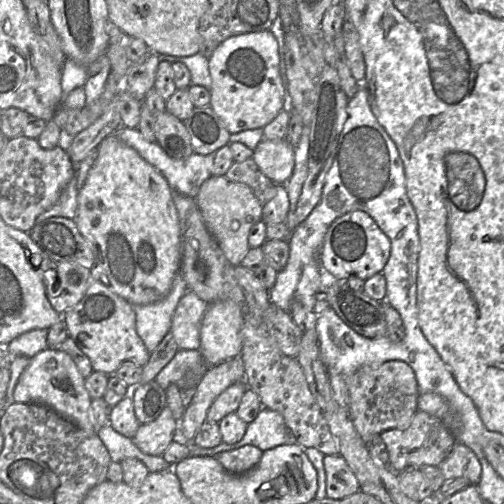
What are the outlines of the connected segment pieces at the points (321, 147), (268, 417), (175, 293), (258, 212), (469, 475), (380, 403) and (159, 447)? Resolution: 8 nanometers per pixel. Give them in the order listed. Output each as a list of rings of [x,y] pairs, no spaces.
[[[326,64],[316,79],[314,110],[309,125],[308,175],[296,210],[294,214],[288,214],[285,222],[290,231],[294,231],[308,217],[321,199],[325,177],[335,158],[339,136],[347,119],[348,100],[341,86],[337,68]]]
[[[262,407],[255,420],[248,424],[239,442],[222,442],[213,448],[202,448],[190,443],[190,456],[215,456],[220,452],[235,450],[245,445],[256,446],[264,452],[288,443],[295,443],[295,438],[283,416],[277,411]]]
[[[181,272],[174,277],[169,293],[161,300],[147,305],[135,305],[136,330],[151,354],[170,331],[178,302],[188,291]]]
[[[213,175],[205,180],[195,197],[204,223],[218,242],[225,257],[234,265],[240,265],[250,246],[250,229],[262,217],[262,208],[252,189],[245,183],[233,182],[224,175]]]
[[[458,441],[438,468],[445,480],[463,477],[471,485],[477,485],[481,478],[481,464],[478,458],[469,447]]]
[[[388,360],[364,365],[346,377],[349,390],[349,414],[362,440],[368,444],[373,436],[388,429],[408,428],[418,410],[418,385],[413,369],[404,361]]]
[[[166,406],[156,420],[140,424],[131,439],[143,453],[160,456],[173,440],[179,439],[179,423],[174,419],[170,408]]]

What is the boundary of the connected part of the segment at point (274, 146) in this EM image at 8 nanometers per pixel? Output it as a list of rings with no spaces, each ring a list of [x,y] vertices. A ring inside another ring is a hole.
[[[263,138],[253,150],[252,159],[272,182],[285,185],[294,170],[295,147],[285,139]]]

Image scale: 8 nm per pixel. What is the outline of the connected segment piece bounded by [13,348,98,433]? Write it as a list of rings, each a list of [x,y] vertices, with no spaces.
[[[46,348],[30,359],[14,388],[13,401],[44,404],[85,432],[98,431],[91,415],[92,399],[85,388],[85,378],[71,356],[62,350]]]

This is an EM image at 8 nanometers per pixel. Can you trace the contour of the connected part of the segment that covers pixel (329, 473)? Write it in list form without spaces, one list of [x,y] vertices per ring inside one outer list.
[[[340,454],[325,455],[324,468],[328,498],[343,499],[360,490],[355,474]]]

